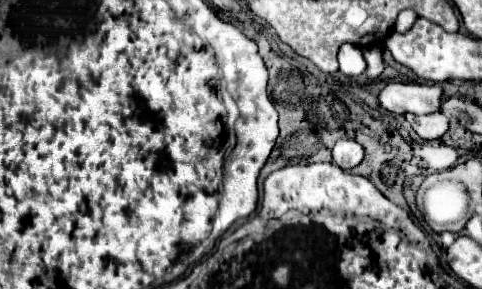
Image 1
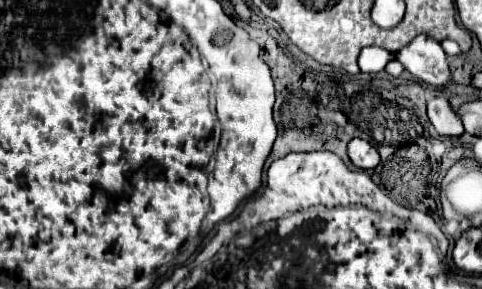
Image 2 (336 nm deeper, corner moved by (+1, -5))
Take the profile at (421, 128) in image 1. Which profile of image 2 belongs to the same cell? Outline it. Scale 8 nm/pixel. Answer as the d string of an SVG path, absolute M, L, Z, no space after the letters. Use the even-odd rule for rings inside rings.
M444 97L428 99L428 117L440 135L460 137L464 133L464 127L462 127L462 121L458 119L456 109Z

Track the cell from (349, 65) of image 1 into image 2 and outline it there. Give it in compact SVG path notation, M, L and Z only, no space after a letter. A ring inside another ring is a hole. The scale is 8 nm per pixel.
M364 47L358 57L358 65L360 65L360 71L364 73L380 73L394 57L396 57L394 53L382 47Z

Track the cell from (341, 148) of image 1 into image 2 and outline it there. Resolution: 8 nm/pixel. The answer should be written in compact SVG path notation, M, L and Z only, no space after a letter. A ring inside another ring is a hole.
M352 139L348 145L348 155L352 163L360 169L374 169L380 163L378 149L366 139Z

